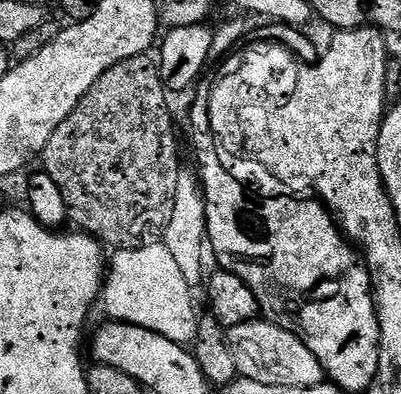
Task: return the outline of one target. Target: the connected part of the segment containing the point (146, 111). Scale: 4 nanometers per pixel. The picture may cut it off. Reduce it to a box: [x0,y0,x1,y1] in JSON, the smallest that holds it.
[43,56,183,251]

